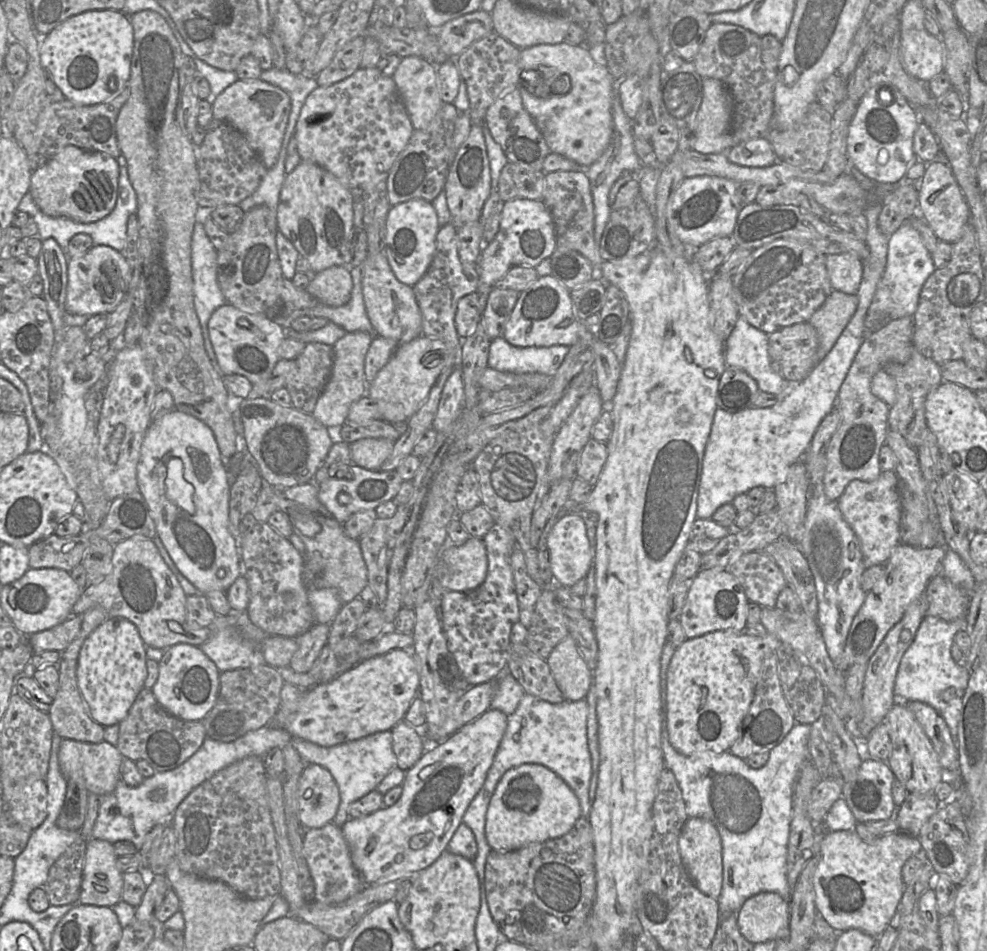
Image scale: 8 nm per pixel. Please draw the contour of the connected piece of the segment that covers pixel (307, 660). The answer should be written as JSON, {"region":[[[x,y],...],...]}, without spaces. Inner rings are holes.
{"region":[[[314,624],[308,631],[295,638],[297,650],[289,664],[291,669],[298,673],[307,673],[328,643],[329,633],[330,624]]]}

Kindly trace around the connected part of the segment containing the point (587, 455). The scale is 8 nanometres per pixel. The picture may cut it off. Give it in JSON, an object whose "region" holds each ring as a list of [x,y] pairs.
{"region":[[[590,438],[583,447],[580,455],[576,470],[577,477],[585,480],[594,487],[600,477],[606,459],[606,444]]]}

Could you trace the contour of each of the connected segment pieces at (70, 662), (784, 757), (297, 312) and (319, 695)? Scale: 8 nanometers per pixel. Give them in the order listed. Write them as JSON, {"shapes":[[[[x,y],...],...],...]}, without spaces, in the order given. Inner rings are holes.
{"shapes":[[[[101,606],[92,607],[83,613],[81,629],[78,635],[62,652],[59,663],[57,664],[59,672],[58,690],[52,700],[48,715],[54,734],[62,739],[71,739],[85,743],[99,743],[104,739],[104,727],[90,717],[88,708],[81,696],[77,684],[76,670],[80,649],[85,639],[108,618],[107,611]]],[[[665,641],[660,660],[660,691],[663,691],[661,745],[664,766],[669,768],[677,779],[688,817],[700,817],[710,821],[721,836],[723,882],[718,898],[721,915],[737,913],[748,898],[761,892],[775,892],[790,903],[792,891],[787,879],[787,856],[793,816],[793,793],[800,768],[810,761],[808,741],[812,726],[796,723],[786,737],[769,751],[767,763],[759,769],[751,768],[746,760],[735,756],[730,751],[701,752],[691,755],[680,753],[671,745],[667,732],[667,671],[675,650],[676,648],[670,642]]],[[[354,267],[350,270],[352,277],[352,293],[350,300],[338,307],[331,307],[323,303],[317,303],[311,308],[295,309],[288,317],[274,317],[273,322],[283,328],[290,327],[291,322],[298,317],[323,317],[327,318],[343,328],[346,332],[366,332],[375,338],[376,333],[366,313],[362,293],[362,267]]],[[[414,648],[393,650],[359,662],[331,681],[301,689],[284,682],[281,704],[298,701],[298,708],[286,731],[323,747],[332,747],[357,740],[381,731],[390,731],[404,720],[411,702],[418,696],[419,670]]]]}

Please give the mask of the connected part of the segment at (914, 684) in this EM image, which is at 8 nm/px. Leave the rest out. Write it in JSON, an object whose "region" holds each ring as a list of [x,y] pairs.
{"region":[[[926,616],[900,661],[894,685],[894,694],[901,702],[920,701],[933,707],[945,720],[957,747],[958,723],[970,673],[953,660],[951,646],[956,633],[964,630],[965,627],[966,618],[947,622],[933,616]]]}

